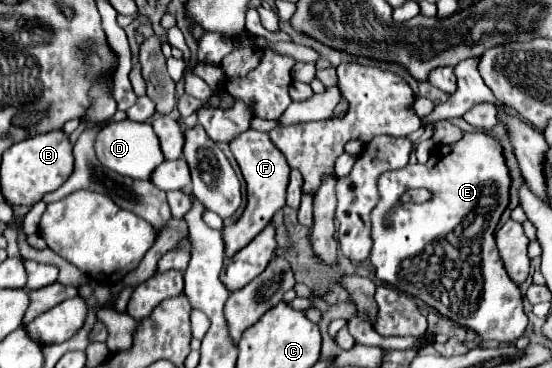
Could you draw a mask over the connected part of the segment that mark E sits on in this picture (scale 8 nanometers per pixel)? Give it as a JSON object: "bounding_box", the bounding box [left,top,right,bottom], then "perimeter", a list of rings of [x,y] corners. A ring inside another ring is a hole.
{"bounding_box":[370,133,528,341],"perimeter":[[[466,133],[454,145],[438,145],[434,155],[430,155],[426,165],[406,165],[396,171],[386,171],[378,179],[380,203],[372,209],[372,253],[370,261],[374,265],[376,277],[398,291],[422,299],[426,305],[434,307],[440,315],[460,323],[462,327],[472,329],[480,341],[516,341],[524,335],[528,325],[528,315],[524,313],[522,293],[516,283],[506,273],[504,261],[498,255],[494,231],[508,205],[508,187],[510,177],[502,157],[500,145],[486,133]],[[410,187],[426,187],[438,193],[438,199],[428,203],[404,204],[400,195]],[[388,219],[389,225],[384,225]]]}

